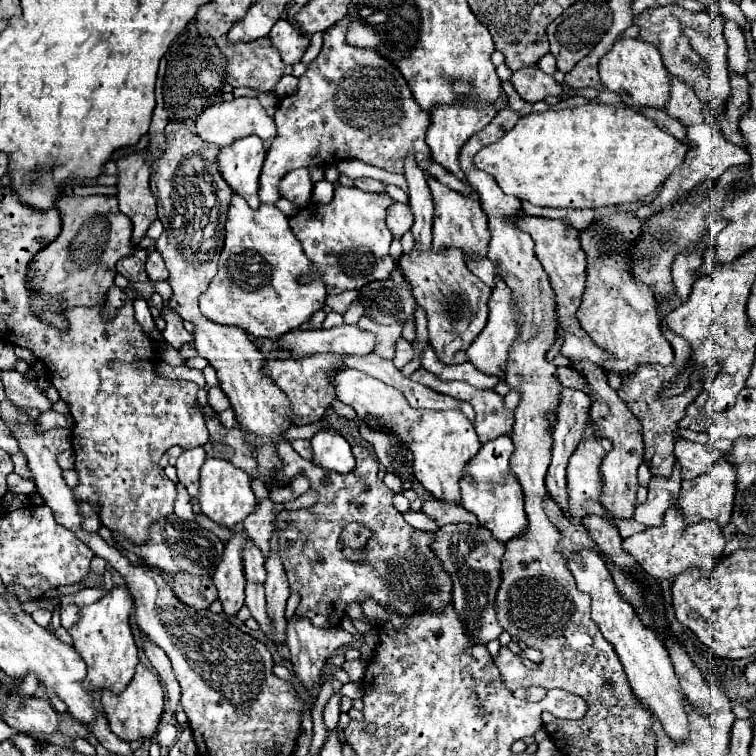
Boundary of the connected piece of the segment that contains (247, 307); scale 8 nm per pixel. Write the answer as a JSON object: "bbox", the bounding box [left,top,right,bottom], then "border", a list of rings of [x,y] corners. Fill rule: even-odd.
{"bbox":[200,197,326,337],"border":[[[232,197],[232,207],[228,209],[226,221],[226,243],[220,255],[220,265],[216,277],[210,281],[208,289],[200,295],[200,311],[216,323],[236,325],[254,337],[280,337],[292,329],[298,329],[306,323],[316,311],[326,303],[326,285],[322,273],[312,269],[312,261],[300,247],[300,241],[288,225],[288,217],[274,205],[260,205],[258,211],[252,211],[248,203],[240,197]],[[308,275],[308,283],[300,283],[300,277]]]}

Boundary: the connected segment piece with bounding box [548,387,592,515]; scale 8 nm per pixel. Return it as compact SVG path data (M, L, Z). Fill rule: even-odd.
M562 387L560 393L560 405L558 405L558 423L552 431L552 439L554 439L554 447L552 447L552 463L548 469L548 491L552 491L552 499L562 507L562 511L568 515L568 485L566 485L566 467L568 467L568 459L574 453L578 441L582 439L582 431L586 427L586 417L590 411L590 397L584 391L578 389L570 389L570 387Z

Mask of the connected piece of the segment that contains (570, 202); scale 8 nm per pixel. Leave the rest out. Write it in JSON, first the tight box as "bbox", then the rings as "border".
{"bbox":[474,103,688,209],"border":[[[586,103],[582,107],[572,107],[572,109],[558,109],[558,111],[544,111],[544,113],[530,113],[530,115],[524,115],[518,119],[516,127],[512,131],[508,131],[500,141],[496,141],[494,145],[488,145],[484,149],[478,151],[474,163],[476,167],[480,167],[482,171],[488,171],[500,185],[500,189],[508,195],[516,195],[520,201],[530,201],[532,205],[540,205],[540,207],[558,207],[558,209],[564,209],[564,207],[572,207],[572,209],[584,209],[584,207],[592,207],[592,209],[598,209],[598,207],[606,207],[606,205],[622,205],[622,203],[632,203],[632,201],[644,201],[648,195],[654,195],[662,185],[664,181],[682,167],[684,163],[684,157],[686,157],[686,151],[688,147],[684,147],[684,143],[676,141],[670,133],[666,133],[664,129],[660,129],[656,125],[654,119],[648,119],[644,117],[642,113],[638,113],[636,109],[632,107],[610,107],[610,105],[598,105],[598,103]]]}

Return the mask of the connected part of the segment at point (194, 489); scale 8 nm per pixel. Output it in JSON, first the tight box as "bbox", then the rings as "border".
{"bbox":[176,447,206,499],"border":[[[192,447],[192,449],[184,449],[176,463],[180,483],[184,483],[188,493],[196,499],[198,499],[198,471],[204,465],[204,461],[206,461],[204,447]]]}

